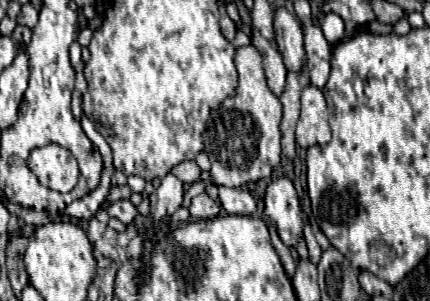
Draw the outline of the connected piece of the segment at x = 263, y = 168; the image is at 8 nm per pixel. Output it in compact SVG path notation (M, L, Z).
M252 45L240 47L234 63L238 69L238 91L210 113L204 131L204 153L212 163L212 183L224 187L242 187L270 177L282 153L278 129L282 121L282 103L266 85L260 53Z

